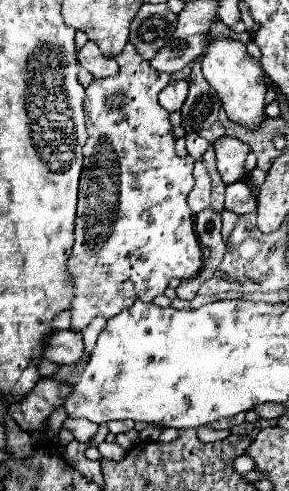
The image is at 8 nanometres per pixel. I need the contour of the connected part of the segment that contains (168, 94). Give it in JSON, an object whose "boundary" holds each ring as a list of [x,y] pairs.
{"boundary":[[[180,79],[180,81],[170,81],[162,91],[160,91],[160,105],[166,111],[180,111],[180,107],[186,101],[186,93],[188,93],[188,81]]]}

